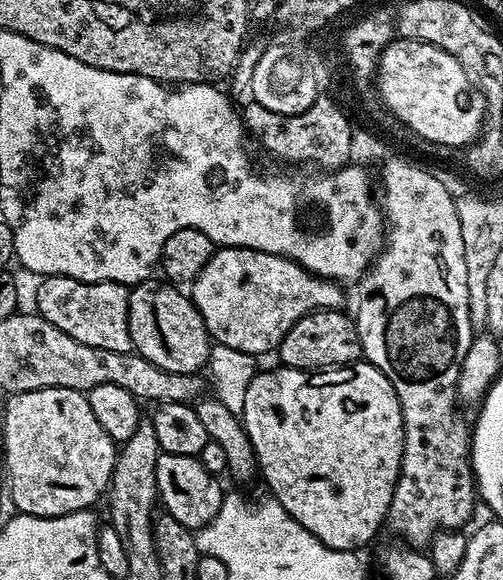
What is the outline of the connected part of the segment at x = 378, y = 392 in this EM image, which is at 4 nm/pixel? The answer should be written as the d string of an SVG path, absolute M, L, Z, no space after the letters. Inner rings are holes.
M357 362L346 364L338 368L326 368L323 370L305 370L302 368L286 368L275 366L269 372L257 371L246 390L245 410L242 415L244 429L254 446L256 455L256 467L259 475L264 476L268 483L271 499L277 500L289 514L318 542L330 546L334 550L346 550L356 552L364 548L380 532L380 527L385 527L390 510L390 502L394 498L396 483L400 477L400 463L402 462L402 450L404 449L404 423L402 422L402 410L398 398L394 394L394 386L373 364Z

